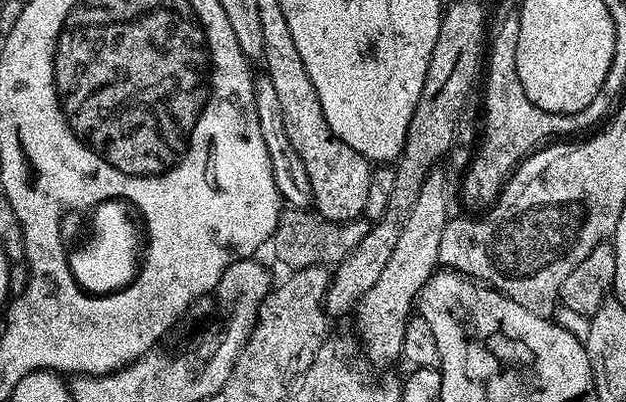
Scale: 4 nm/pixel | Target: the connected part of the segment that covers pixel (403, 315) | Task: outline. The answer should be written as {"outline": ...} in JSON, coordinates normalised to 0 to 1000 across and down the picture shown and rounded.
{"outline":[[[690,420],[673,460],[673,480],[666,500],[660,500],[660,522],[647,550],[647,570],[641,570],[641,592],[628,609],[628,639],[621,639],[621,659],[609,669],[609,689],[602,689],[596,719],[583,729],[573,746],[564,796],[573,811],[572,851],[577,873],[599,913],[618,913],[644,878],[647,818],[652,794],[658,791],[660,766],[669,741],[669,724],[703,662],[701,622],[704,619],[704,580],[711,580],[711,560],[717,542],[720,505],[714,498],[717,448],[712,423]]]}

